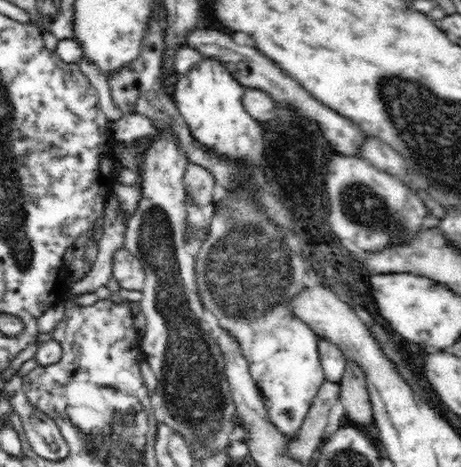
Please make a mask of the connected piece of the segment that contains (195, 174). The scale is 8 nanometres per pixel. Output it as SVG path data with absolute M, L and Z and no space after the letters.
M192 163L186 166L184 182L187 195L198 205L204 207L212 202L215 178L203 166Z

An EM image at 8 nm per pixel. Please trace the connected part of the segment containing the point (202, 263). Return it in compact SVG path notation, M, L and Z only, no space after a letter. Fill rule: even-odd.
M244 184L238 186L238 190L214 204L208 238L202 240L195 258L195 284L201 304L216 316L219 326L236 340L241 354L248 361L252 378L259 386L260 395L268 409L268 418L280 429L280 433L292 437L300 433L300 426L303 426L304 418L325 381L318 347L320 336L291 310L292 300L300 290L304 290L304 276L313 264L302 257L297 247L288 244L290 239L287 239L287 230L276 226L258 208L250 192L250 184L246 186L248 188L244 188Z

